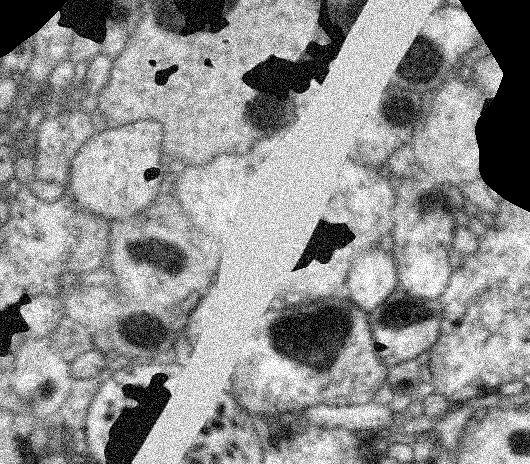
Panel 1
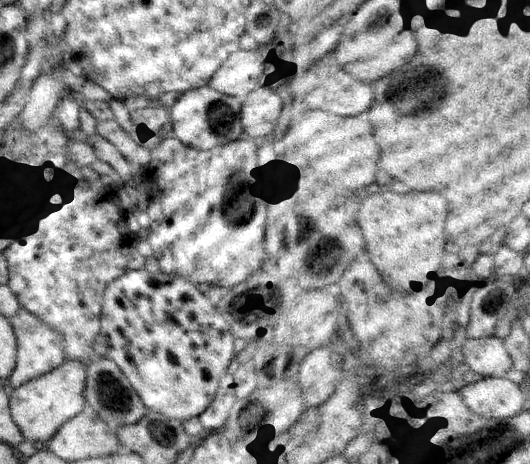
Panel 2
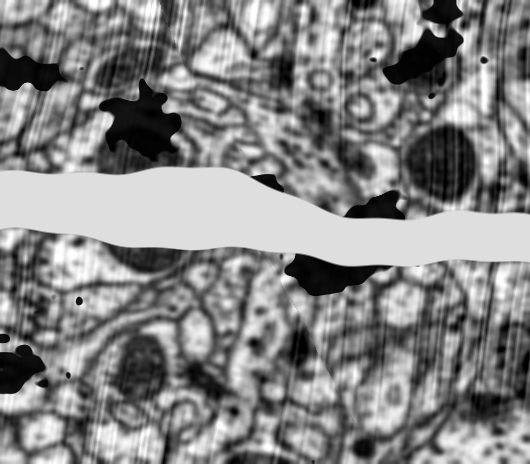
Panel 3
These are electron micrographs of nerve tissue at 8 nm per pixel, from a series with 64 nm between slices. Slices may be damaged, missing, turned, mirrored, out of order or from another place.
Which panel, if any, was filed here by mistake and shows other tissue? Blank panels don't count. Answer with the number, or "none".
3

